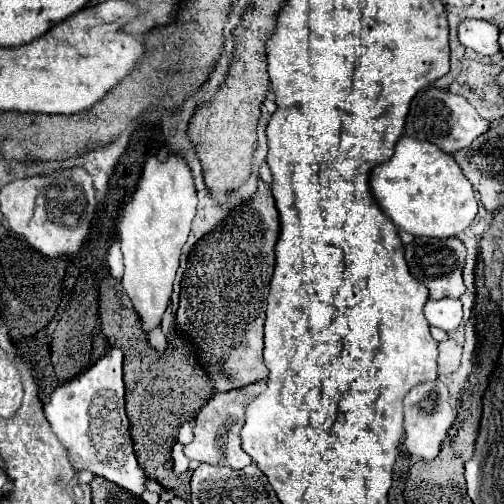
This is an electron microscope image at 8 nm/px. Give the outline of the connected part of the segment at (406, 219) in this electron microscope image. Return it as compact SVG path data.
M402 136L396 142L396 152L390 160L372 168L368 184L376 204L396 224L396 228L414 236L458 236L470 226L478 210L474 188L462 174L456 160L434 144L410 136Z

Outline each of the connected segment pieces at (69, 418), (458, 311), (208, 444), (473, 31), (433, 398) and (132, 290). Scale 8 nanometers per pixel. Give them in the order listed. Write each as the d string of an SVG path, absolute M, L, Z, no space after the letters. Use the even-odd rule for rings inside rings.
M112 348L78 378L58 386L52 392L50 402L44 406L44 414L56 438L66 446L70 464L78 472L88 470L94 476L102 476L132 494L144 492L146 476L136 462L128 432L130 424L124 412L122 350Z
M456 298L428 300L424 306L424 316L430 326L442 328L444 332L454 332L462 322L462 302Z
M256 382L256 384L248 384L244 388L238 388L238 390L214 394L204 404L204 408L198 412L198 416L194 420L194 440L188 446L184 446L184 454L190 460L216 464L216 466L222 464L222 466L230 466L236 470L248 466L252 460L240 448L240 430L244 426L244 410L260 392L264 392L264 388L266 388L264 382Z
M464 20L458 28L458 38L462 46L472 48L480 56L492 56L500 52L498 28L484 20Z
M440 380L424 382L412 388L404 398L404 448L406 452L424 462L436 458L454 420L456 420L456 414L450 404L448 388Z
M150 156L142 168L142 176L132 200L124 206L124 214L118 224L124 254L122 288L138 312L142 334L146 338L154 328L160 326L170 304L180 254L196 214L196 202L192 174L182 158L168 156L164 162L160 162L156 156Z

